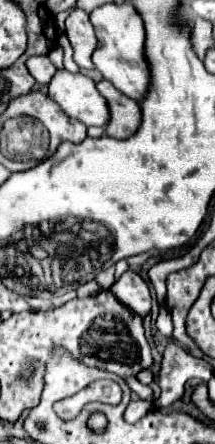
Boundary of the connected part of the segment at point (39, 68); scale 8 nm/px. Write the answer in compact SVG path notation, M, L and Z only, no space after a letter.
M39 55L39 57L29 57L25 61L25 67L31 71L31 75L35 77L37 83L47 85L51 81L51 77L55 75L57 67L51 63L51 59L47 55Z

